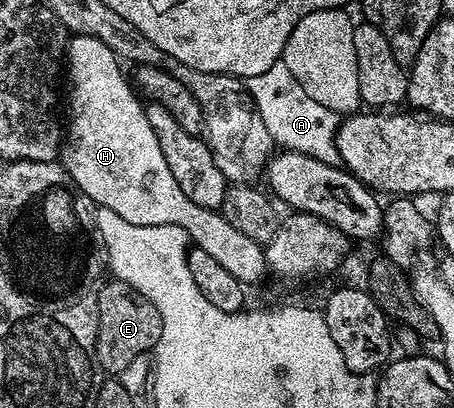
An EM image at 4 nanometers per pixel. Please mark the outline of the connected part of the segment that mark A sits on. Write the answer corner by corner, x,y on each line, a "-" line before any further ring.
284,60
276,61
259,76
246,78
245,89
267,126
276,146
288,152
311,155
328,165
338,166
341,156
337,147
337,129
340,114
312,99
299,84
299,79
288,70

